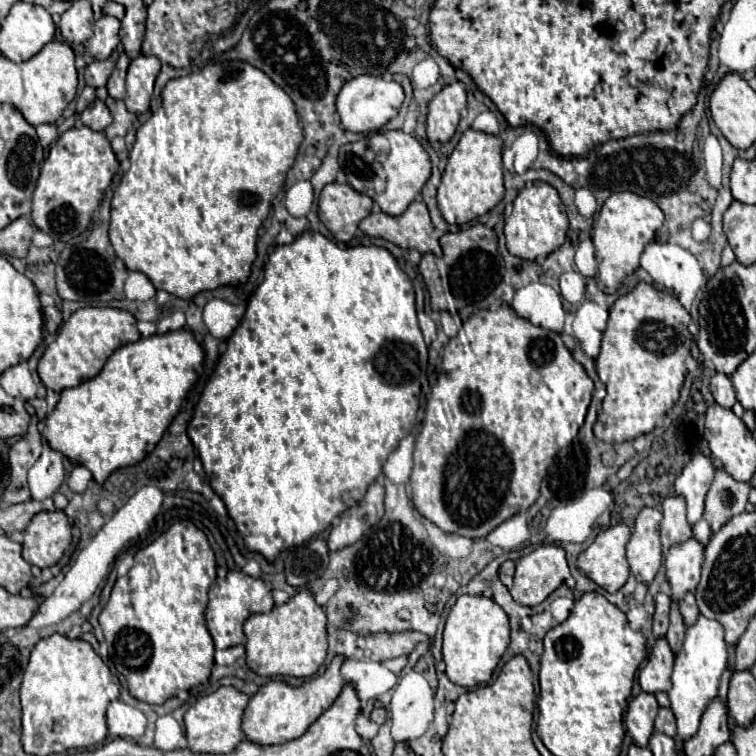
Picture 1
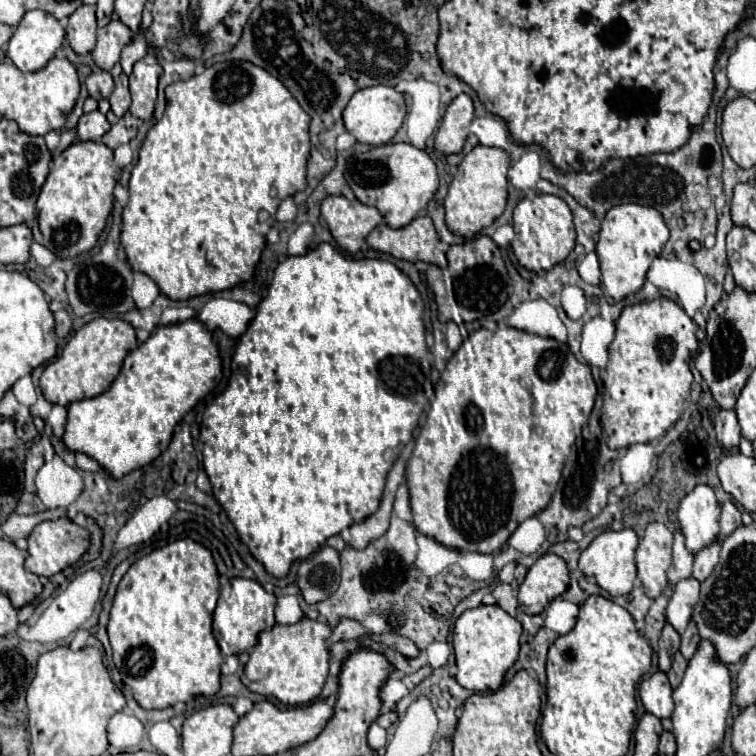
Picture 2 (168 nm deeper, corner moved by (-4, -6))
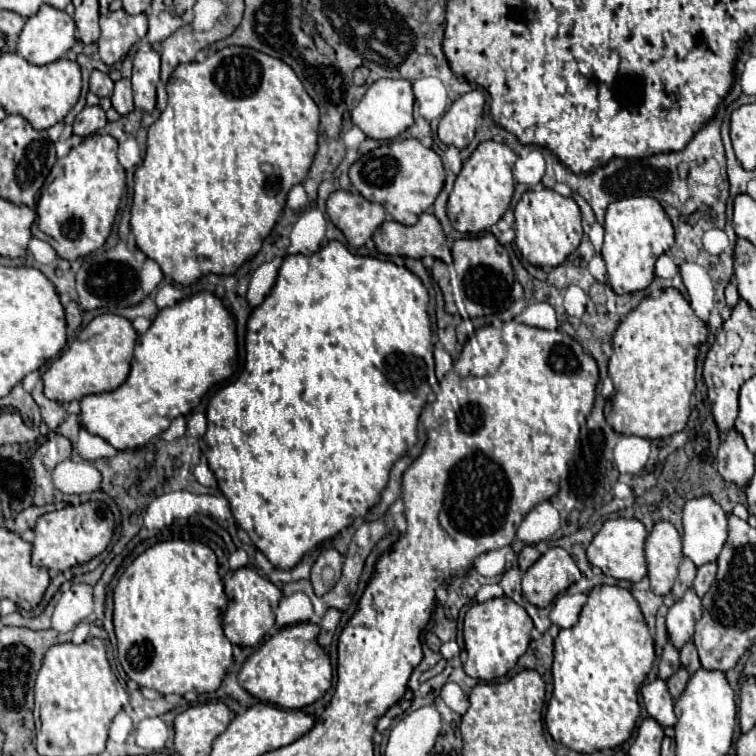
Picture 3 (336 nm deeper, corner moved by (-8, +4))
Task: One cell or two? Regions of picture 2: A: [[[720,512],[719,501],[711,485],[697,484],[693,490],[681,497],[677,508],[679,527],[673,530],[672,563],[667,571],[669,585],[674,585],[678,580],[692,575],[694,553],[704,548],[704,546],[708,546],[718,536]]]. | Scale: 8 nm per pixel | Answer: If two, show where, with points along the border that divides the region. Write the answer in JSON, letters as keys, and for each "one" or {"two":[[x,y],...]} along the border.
{"A":{"two":[[678,527],[685,538],[686,546],[693,553]]}}

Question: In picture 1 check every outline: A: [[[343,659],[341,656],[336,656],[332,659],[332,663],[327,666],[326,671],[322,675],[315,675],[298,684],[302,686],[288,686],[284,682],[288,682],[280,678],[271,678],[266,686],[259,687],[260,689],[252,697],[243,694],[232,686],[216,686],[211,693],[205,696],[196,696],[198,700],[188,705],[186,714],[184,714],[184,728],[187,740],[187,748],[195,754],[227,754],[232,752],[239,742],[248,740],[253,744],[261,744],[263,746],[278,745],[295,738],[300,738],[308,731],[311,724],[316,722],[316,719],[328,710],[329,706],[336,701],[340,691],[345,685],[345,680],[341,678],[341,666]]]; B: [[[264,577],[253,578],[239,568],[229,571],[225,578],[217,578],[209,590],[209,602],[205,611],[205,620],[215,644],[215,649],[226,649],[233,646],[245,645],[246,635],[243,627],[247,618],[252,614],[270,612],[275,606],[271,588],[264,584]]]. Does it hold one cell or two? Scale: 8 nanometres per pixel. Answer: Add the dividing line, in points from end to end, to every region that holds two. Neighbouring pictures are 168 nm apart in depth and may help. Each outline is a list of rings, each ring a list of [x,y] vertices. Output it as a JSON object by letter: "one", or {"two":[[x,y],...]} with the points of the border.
{"A":{"two":[[250,697],[243,709],[240,722],[245,739]]},"B":"one"}

